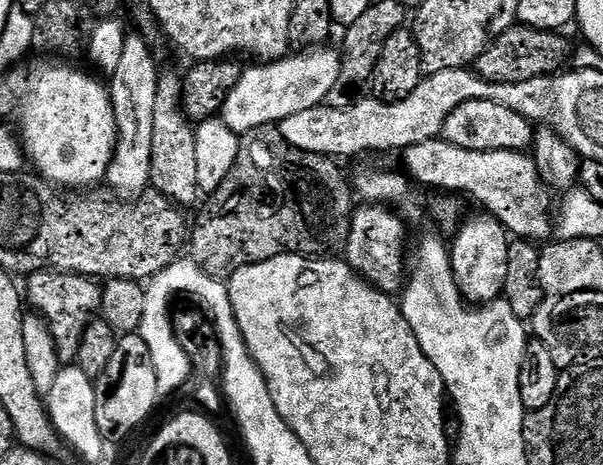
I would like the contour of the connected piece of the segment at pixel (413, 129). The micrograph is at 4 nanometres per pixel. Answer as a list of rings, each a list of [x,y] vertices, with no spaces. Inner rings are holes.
[[[457,67],[435,75],[426,75],[422,84],[408,97],[404,97],[404,101],[382,103],[376,98],[366,97],[348,109],[332,109],[325,105],[313,107],[304,109],[304,113],[292,113],[292,117],[284,117],[284,121],[277,124],[277,129],[284,141],[288,141],[288,145],[317,155],[339,157],[338,155],[362,155],[365,151],[401,152],[420,141],[439,138],[444,121],[452,109],[460,109],[464,101],[496,101],[505,107],[520,108],[527,119],[538,121],[546,107],[545,101],[530,95],[522,103],[522,91],[519,84],[489,83],[473,70]]]

